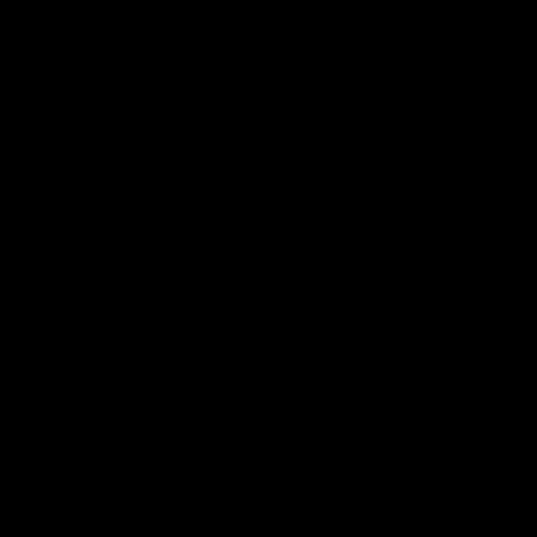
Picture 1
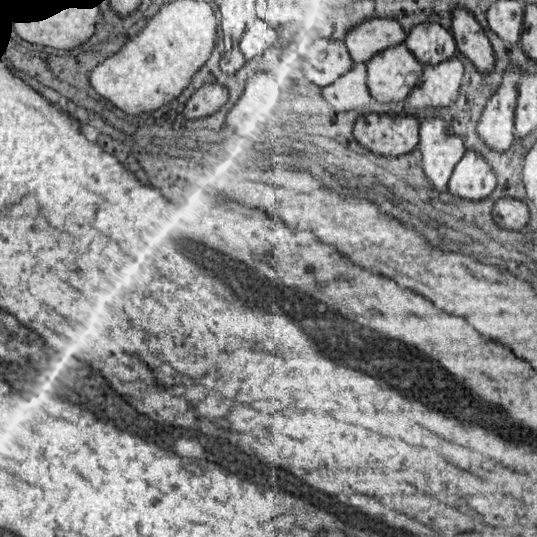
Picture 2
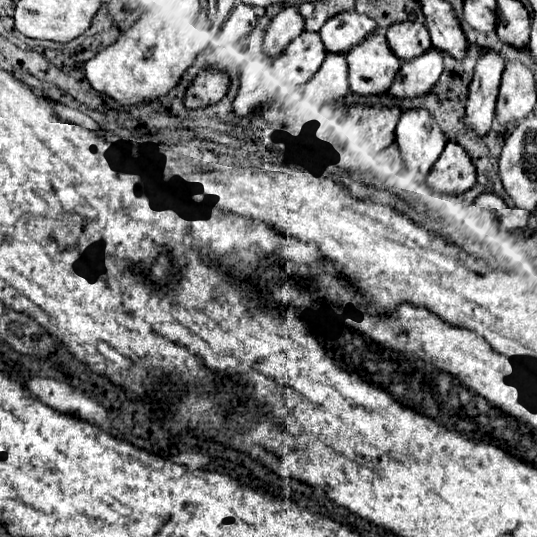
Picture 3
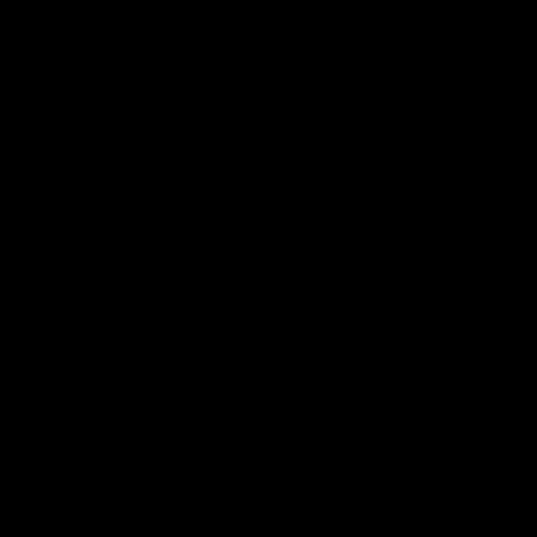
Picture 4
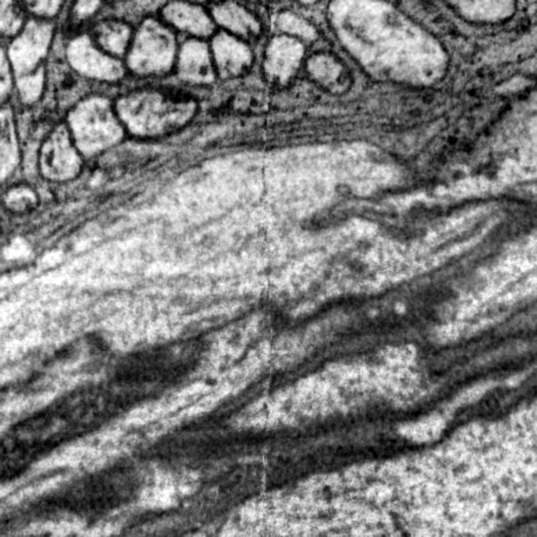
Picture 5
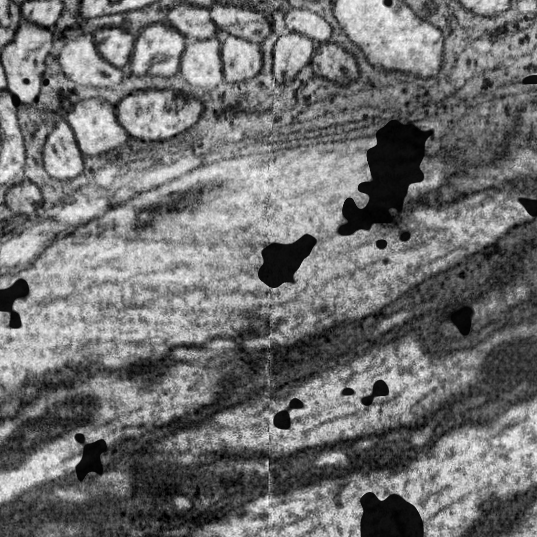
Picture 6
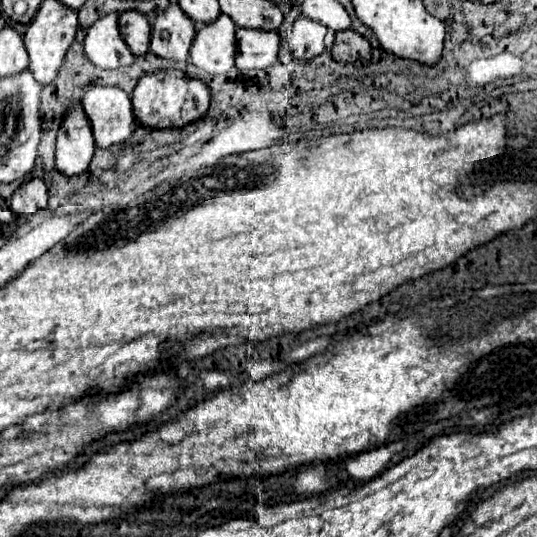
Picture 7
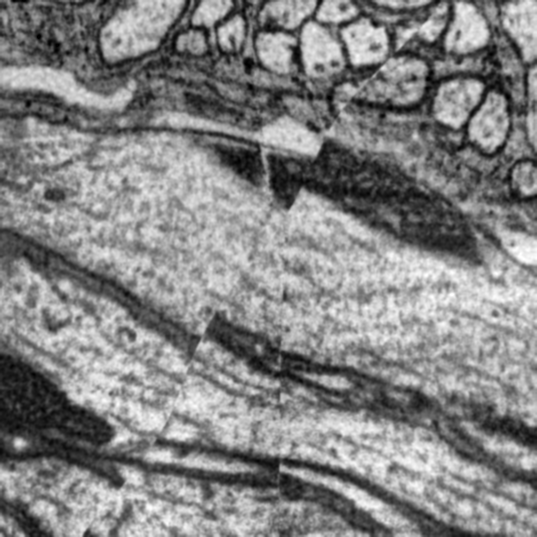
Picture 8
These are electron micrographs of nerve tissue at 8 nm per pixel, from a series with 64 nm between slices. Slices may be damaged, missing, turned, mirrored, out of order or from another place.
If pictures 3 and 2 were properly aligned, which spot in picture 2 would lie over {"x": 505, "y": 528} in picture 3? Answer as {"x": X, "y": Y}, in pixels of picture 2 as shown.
{"x": 492, "y": 515}

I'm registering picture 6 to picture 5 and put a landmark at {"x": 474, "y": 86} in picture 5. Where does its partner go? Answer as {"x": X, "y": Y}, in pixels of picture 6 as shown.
{"x": 476, "y": 85}

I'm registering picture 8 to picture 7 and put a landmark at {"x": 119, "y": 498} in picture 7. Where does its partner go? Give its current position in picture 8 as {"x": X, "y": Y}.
{"x": 422, "y": 486}

